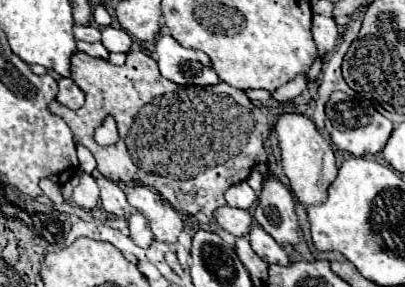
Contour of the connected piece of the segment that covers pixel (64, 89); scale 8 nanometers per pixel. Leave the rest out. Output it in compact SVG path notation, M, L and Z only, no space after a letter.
M61 78L61 80L59 80L57 102L65 104L67 108L77 110L77 106L81 106L81 104L85 102L85 96L83 96L83 90L81 90L71 78Z

